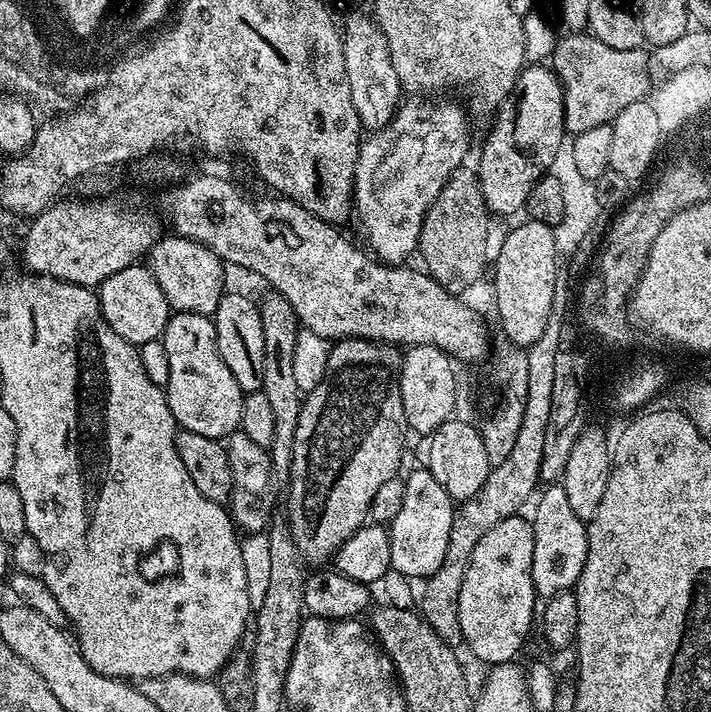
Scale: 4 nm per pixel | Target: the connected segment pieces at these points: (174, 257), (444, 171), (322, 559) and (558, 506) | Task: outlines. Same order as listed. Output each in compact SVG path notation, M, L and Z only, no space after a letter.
M161 235L156 245L148 251L146 267L152 273L154 282L162 286L162 294L166 294L166 302L173 313L212 316L226 291L224 261L218 258L218 254L214 254L214 250L202 246L202 242L194 242L185 236Z
M448 98L405 99L385 128L369 131L360 142L352 187L354 220L360 223L360 232L364 235L363 243L367 251L389 266L403 265L407 261L404 259L419 249L419 234L422 232L427 211L438 198L438 194L441 194L447 180L465 163L464 155L468 152L469 113L466 108L464 113L462 105L444 99Z
M337 340L329 350L329 360L325 374L312 392L303 397L304 405L298 418L298 430L294 430L294 450L292 451L292 465L286 495L288 495L288 516L286 523L294 534L294 542L300 553L304 555L305 565L324 566L330 558L335 557L336 549L350 538L369 519L368 511L374 502L374 494L378 494L378 486L382 482L390 482L401 471L400 459L404 456L404 432L409 431L406 414L402 410L402 394L400 393L400 362L402 352L399 347L391 344L381 344L379 340Z
M563 483L552 484L544 493L539 493L535 501L536 513L530 516L534 530L534 562L532 577L537 597L556 596L559 592L573 591L582 574L582 566L586 566L586 550L588 549L588 526L586 521L578 518L566 498Z

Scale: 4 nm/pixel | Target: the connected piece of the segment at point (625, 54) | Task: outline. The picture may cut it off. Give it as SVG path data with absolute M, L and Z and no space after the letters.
M564 34L556 41L550 57L550 67L564 87L564 126L569 133L577 134L594 126L611 124L613 118L630 102L645 99L649 91L648 52L643 47L630 50L614 50L606 42L598 42L591 34Z

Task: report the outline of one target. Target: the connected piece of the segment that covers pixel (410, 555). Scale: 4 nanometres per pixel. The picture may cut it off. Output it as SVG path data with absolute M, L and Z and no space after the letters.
M421 466L413 469L404 480L405 497L402 498L402 506L388 528L390 562L392 570L400 571L405 578L427 578L434 574L434 570L438 570L438 566L442 566L442 558L446 558L446 546L450 546L454 501L428 469Z

